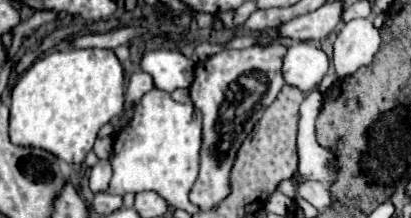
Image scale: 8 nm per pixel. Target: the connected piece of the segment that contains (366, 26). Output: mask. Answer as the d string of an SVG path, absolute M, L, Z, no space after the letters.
M353 19L349 21L335 39L333 45L333 65L337 77L347 77L359 67L371 63L381 43L379 29L371 19Z

